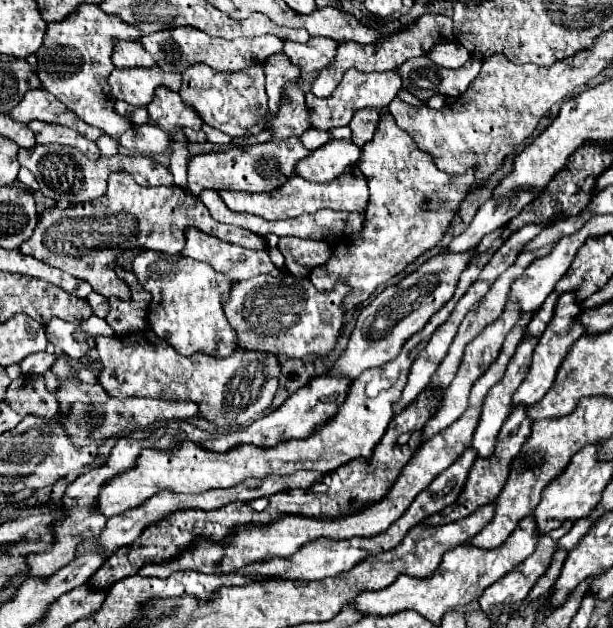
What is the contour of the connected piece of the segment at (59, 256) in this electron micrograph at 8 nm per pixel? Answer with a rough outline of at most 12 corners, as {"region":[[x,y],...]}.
{"region":[[113,174],[103,198],[47,208],[21,252],[129,300],[127,248],[183,250],[185,228],[251,250],[179,186]]}

